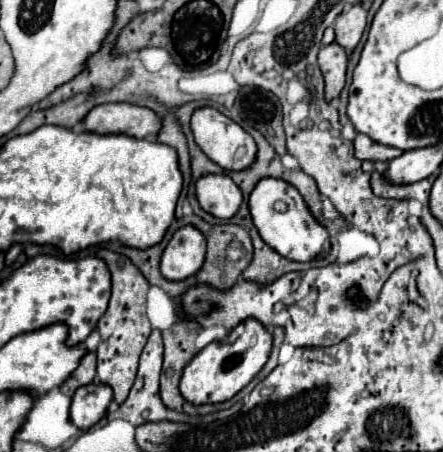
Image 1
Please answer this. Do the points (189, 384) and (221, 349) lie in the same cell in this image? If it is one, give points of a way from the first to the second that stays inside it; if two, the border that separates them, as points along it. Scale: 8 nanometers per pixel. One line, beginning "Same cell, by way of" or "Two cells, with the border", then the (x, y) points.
Same cell, by way of (210, 366)

